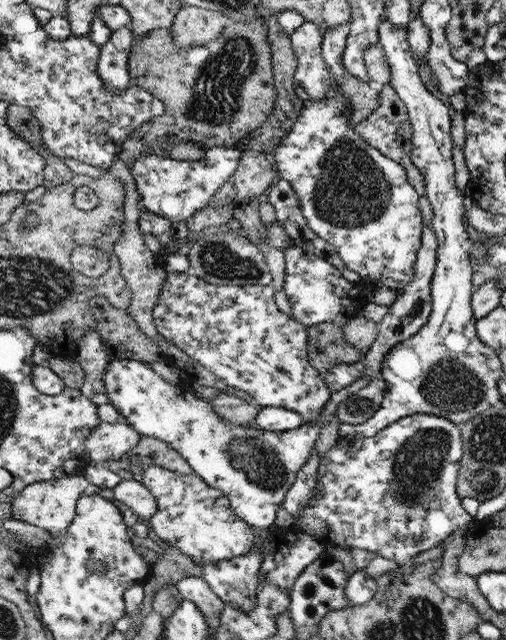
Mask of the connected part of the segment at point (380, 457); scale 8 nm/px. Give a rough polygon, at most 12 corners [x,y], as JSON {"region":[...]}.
{"region":[[461,426],[339,439],[297,531],[411,563],[475,514]]}

